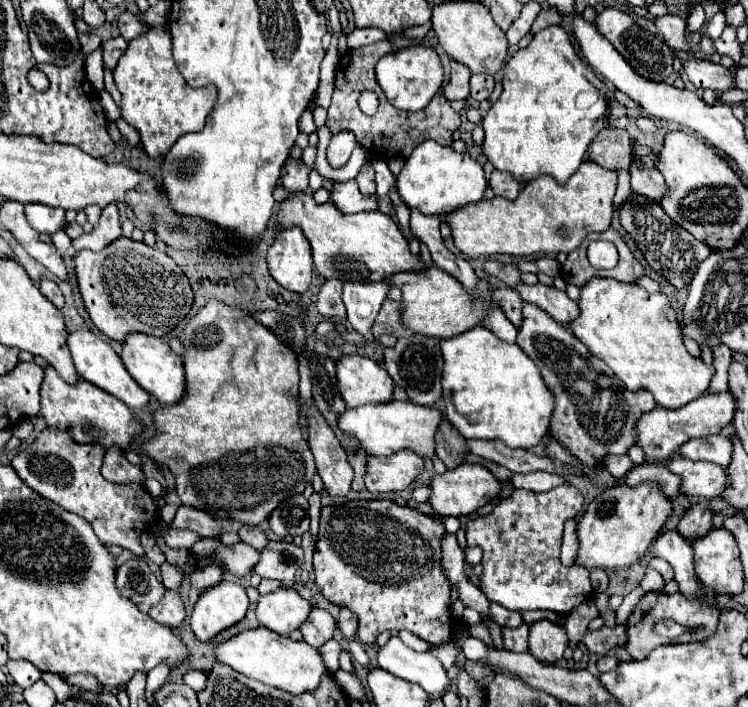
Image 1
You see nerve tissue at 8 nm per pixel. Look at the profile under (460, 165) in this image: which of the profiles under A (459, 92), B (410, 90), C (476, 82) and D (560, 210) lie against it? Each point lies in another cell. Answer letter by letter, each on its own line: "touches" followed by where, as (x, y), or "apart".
A: apart
B: apart
C: apart
D: touches (462, 206)

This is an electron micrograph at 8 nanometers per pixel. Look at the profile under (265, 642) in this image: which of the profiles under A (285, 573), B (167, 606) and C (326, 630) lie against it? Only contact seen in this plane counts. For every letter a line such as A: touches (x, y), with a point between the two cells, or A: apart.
A: apart
B: apart
C: touches (309, 644)

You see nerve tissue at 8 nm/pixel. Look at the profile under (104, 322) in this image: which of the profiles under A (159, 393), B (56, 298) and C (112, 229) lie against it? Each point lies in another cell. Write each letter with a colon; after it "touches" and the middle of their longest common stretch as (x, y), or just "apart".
A: touches (141, 333)
B: apart
C: touches (100, 249)

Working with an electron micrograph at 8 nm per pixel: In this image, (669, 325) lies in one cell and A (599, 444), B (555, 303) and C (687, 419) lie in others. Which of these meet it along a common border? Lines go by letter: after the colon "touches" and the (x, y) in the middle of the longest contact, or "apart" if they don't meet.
A: touches (611, 368)
B: touches (577, 316)
C: touches (682, 405)

